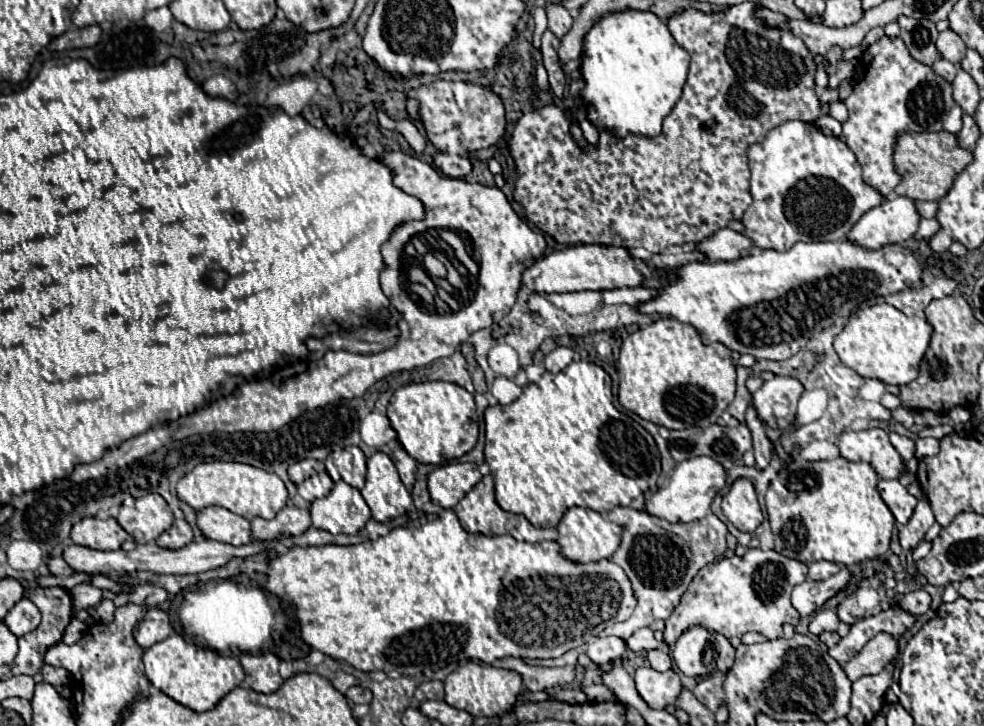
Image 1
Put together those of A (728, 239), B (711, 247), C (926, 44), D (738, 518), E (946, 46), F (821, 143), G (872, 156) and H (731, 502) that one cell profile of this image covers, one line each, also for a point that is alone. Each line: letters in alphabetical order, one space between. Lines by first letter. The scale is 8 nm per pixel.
A B
C
D H
E
F
G

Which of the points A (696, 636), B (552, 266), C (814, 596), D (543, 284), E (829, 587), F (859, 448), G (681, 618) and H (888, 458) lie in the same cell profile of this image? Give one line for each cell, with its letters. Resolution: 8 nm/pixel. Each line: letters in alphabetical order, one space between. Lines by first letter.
A
B D
C E
F H
G

